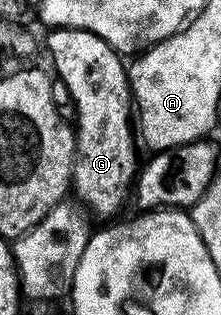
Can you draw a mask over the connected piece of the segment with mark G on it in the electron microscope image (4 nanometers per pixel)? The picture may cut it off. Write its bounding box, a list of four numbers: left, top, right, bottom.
[45,28,141,217]

